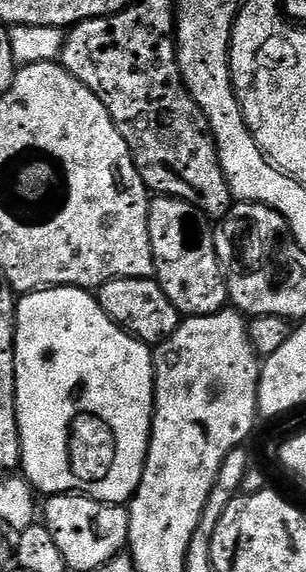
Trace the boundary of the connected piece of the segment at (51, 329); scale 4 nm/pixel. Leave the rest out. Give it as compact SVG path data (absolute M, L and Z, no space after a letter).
M60 285L52 289L38 289L35 293L23 293L17 298L18 322L16 323L16 415L20 423L22 440L21 472L26 481L39 494L57 495L77 493L103 501L105 505L125 506L140 487L144 475L146 456L150 446L150 429L154 425L154 354L151 346L126 333L103 311L93 292Z

